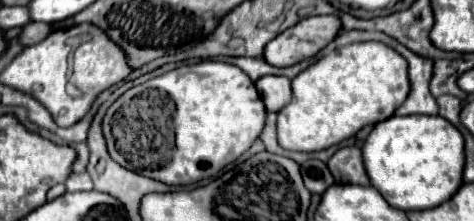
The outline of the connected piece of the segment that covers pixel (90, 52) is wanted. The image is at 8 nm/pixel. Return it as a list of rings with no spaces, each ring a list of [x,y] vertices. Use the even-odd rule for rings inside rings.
[[[81,23],[81,25],[75,25],[75,27],[67,29],[67,37],[75,41],[73,55],[71,55],[71,77],[69,77],[69,83],[73,85],[75,91],[73,93],[67,93],[61,99],[61,105],[65,109],[65,113],[51,111],[53,117],[57,119],[57,125],[61,125],[61,127],[69,127],[69,125],[77,123],[79,119],[83,119],[85,113],[91,109],[93,101],[97,99],[97,95],[105,87],[123,81],[133,71],[129,67],[129,61],[127,61],[127,55],[123,53],[123,49],[117,43],[113,43],[105,35],[105,31],[101,31],[99,27],[95,27],[91,23]]]

